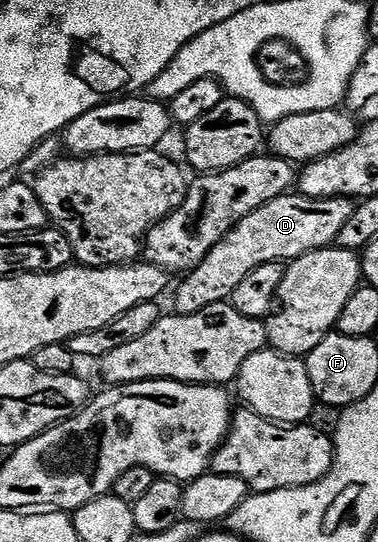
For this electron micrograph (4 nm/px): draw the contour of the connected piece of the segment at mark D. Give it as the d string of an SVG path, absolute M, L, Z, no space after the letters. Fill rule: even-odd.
M284 195L257 207L241 223L237 223L201 259L201 263L182 278L175 289L174 312L180 317L197 315L205 307L230 302L233 291L245 280L249 271L257 271L265 263L290 263L315 249L334 246L339 240L341 227L349 223L356 202L349 197L305 197Z

